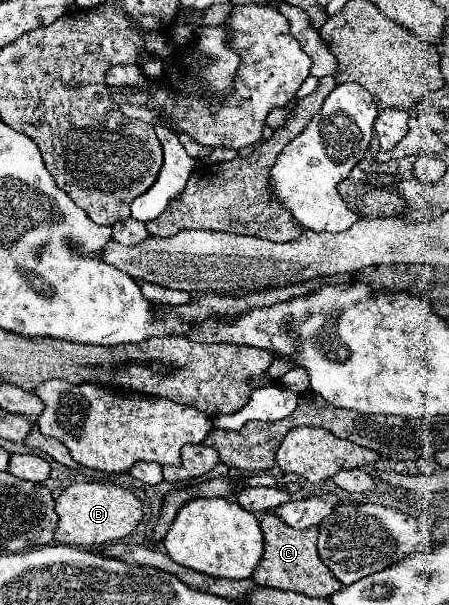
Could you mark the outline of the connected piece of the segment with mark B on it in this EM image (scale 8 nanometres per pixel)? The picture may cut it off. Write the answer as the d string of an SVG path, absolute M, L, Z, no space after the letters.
M71 484L55 500L55 512L59 516L55 542L75 546L99 546L127 536L141 520L141 502L125 488L117 484Z

